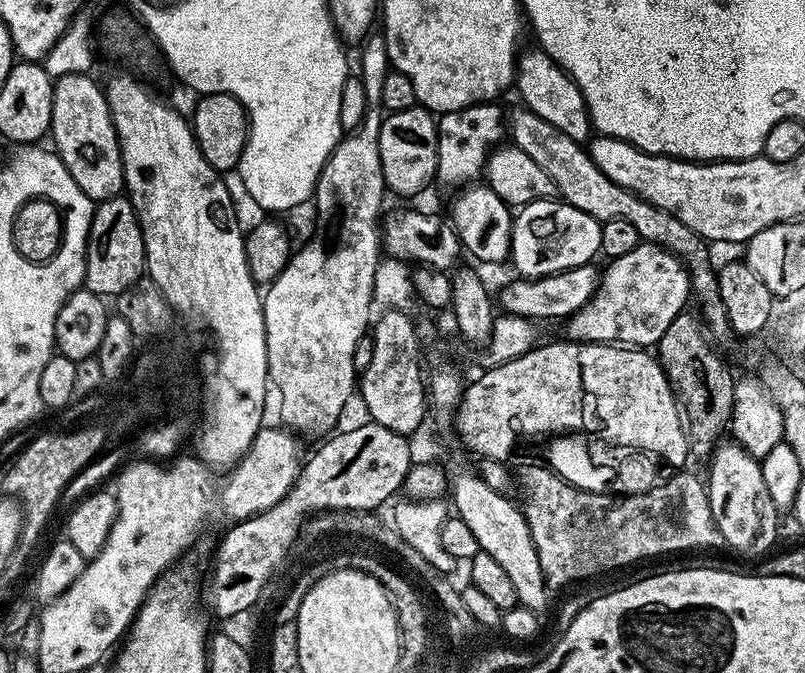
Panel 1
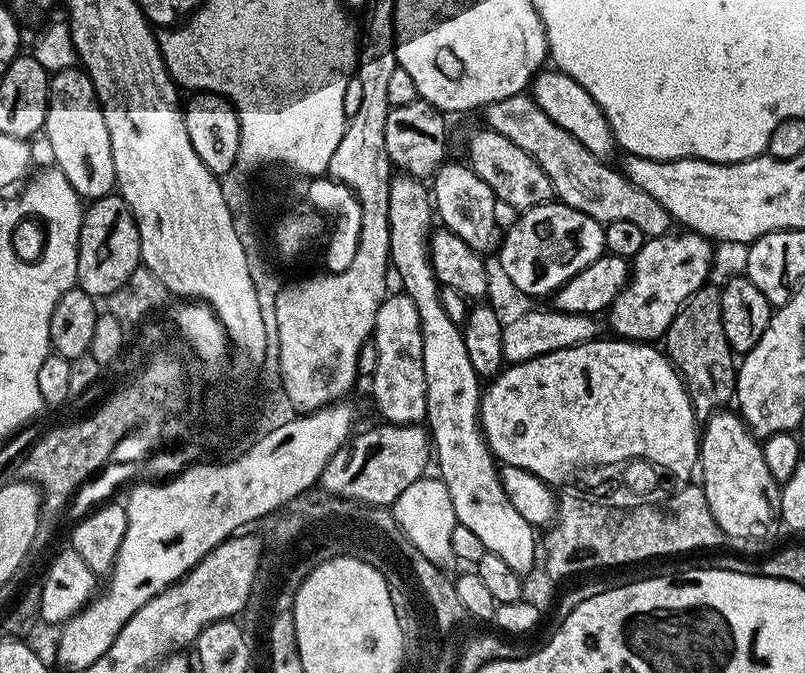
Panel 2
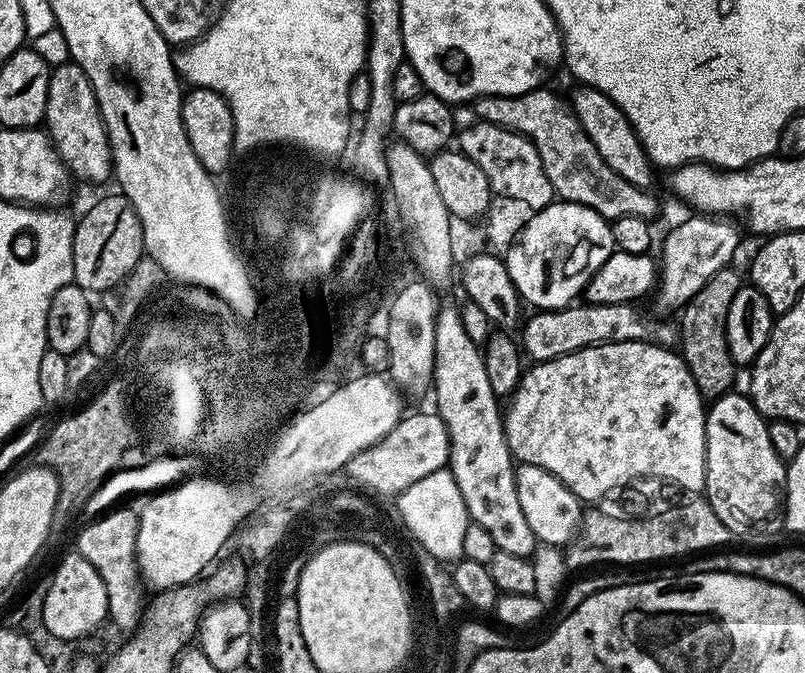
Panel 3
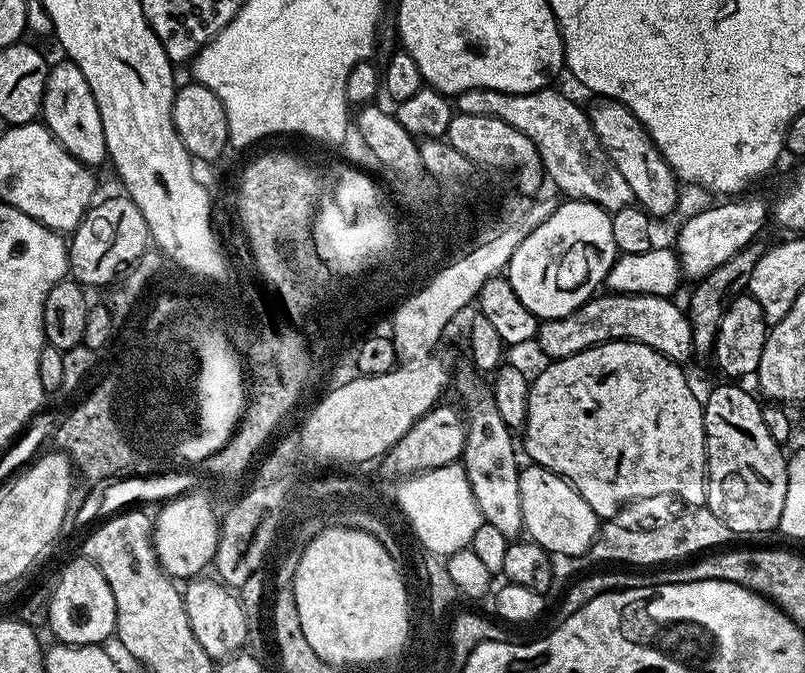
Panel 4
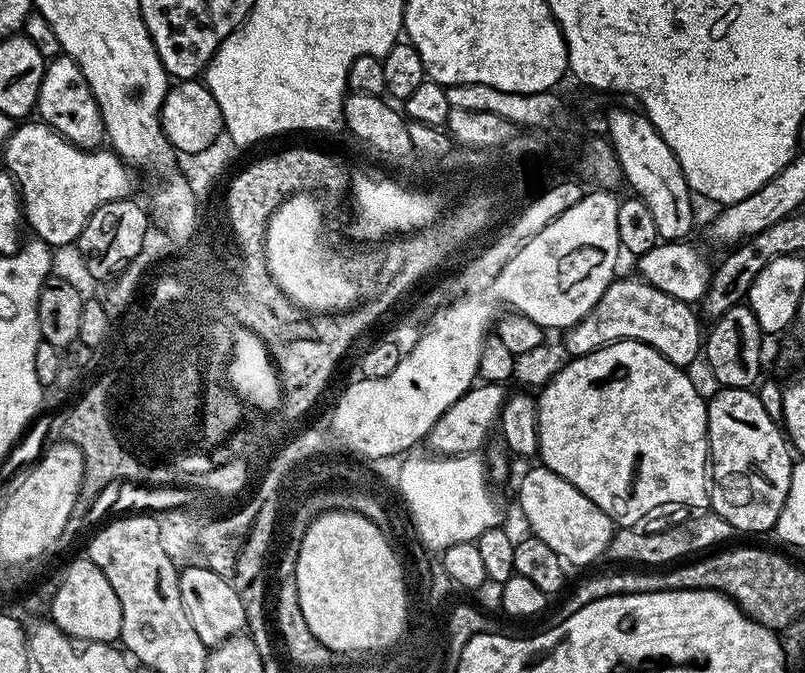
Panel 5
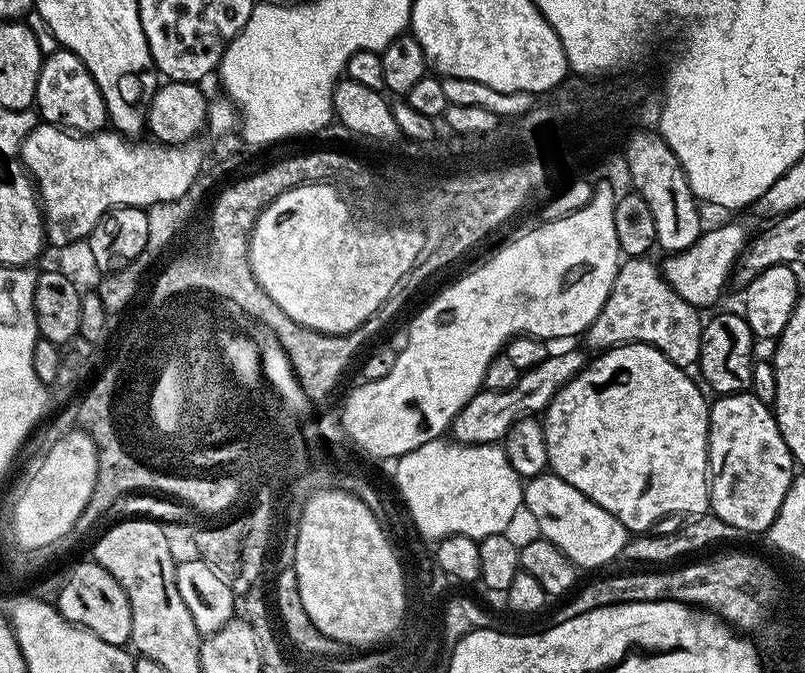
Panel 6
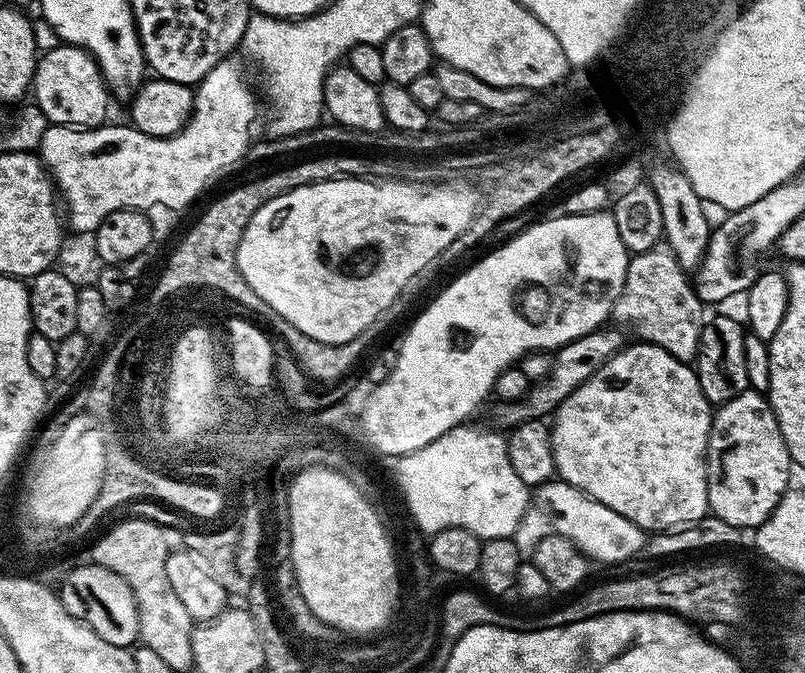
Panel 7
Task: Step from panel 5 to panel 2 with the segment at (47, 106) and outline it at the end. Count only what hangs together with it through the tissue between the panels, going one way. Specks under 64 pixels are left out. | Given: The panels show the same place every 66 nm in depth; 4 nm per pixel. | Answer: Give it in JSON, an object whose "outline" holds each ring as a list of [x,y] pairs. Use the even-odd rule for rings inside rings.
{"outline":[[[83,67],[62,69],[51,73],[48,81],[48,109],[42,136],[48,139],[55,167],[66,174],[66,182],[85,201],[91,202],[103,196],[113,195],[116,188],[114,150],[110,146],[110,130],[106,130],[106,118],[96,101],[92,79]]]}

